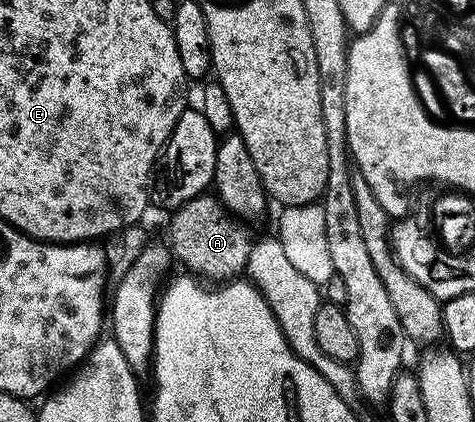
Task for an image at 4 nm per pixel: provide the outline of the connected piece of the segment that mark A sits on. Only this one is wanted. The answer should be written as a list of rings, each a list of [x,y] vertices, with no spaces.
[[[205,192],[200,197],[189,199],[180,209],[174,210],[167,221],[167,238],[165,244],[171,251],[171,256],[176,262],[184,265],[188,274],[202,279],[207,283],[226,283],[236,280],[246,270],[249,263],[249,251],[253,244],[253,236],[246,224],[238,217],[232,215],[219,201],[218,197],[210,192]]]

